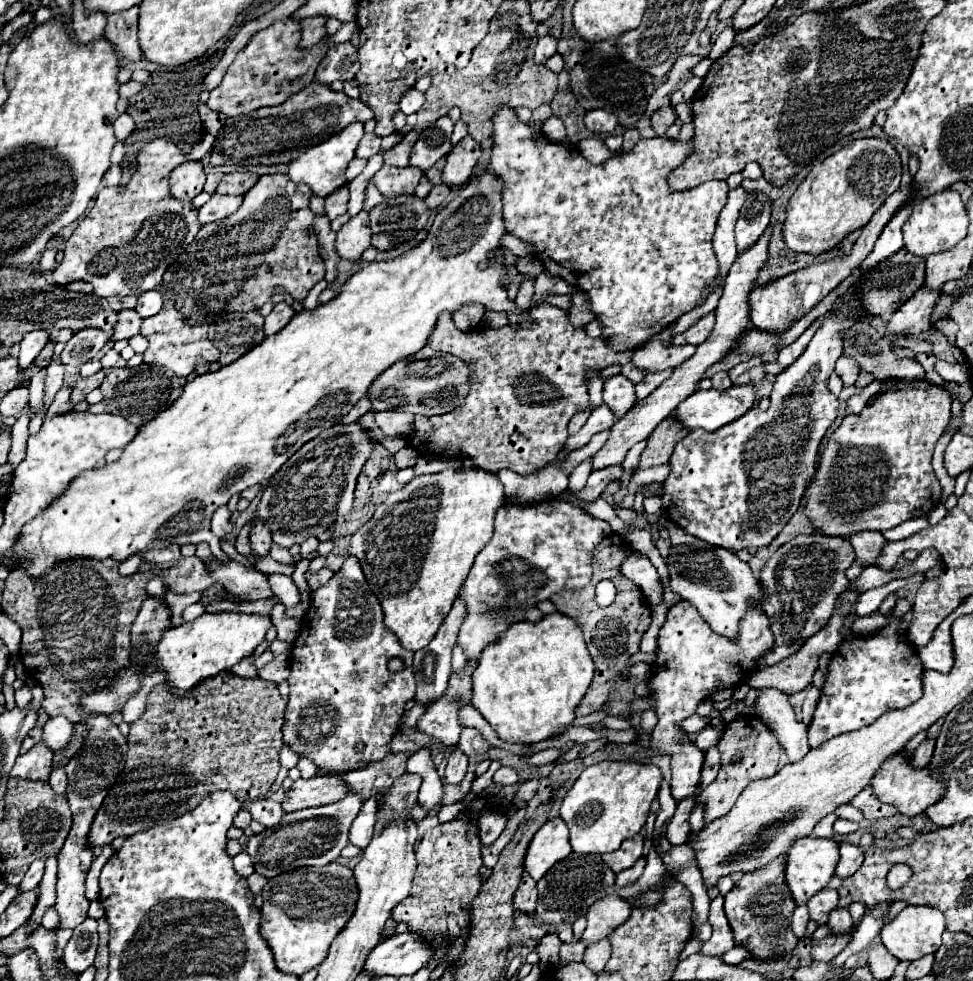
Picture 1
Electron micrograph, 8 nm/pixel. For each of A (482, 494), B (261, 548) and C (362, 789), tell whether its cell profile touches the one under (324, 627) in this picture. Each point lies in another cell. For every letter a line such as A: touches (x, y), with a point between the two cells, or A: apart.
A: touches (380, 604)
B: apart
C: touches (379, 760)

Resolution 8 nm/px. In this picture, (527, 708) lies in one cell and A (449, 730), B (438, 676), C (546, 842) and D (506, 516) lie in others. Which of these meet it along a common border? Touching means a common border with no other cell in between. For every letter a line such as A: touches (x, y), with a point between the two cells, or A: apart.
A: touches (472, 680)
B: apart
C: apart
D: touches (500, 633)

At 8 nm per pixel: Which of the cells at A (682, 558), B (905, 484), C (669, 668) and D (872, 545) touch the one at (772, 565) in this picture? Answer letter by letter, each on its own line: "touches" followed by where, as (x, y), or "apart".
A: touches (763, 591)
B: touches (835, 535)
C: touches (770, 630)
D: touches (852, 548)

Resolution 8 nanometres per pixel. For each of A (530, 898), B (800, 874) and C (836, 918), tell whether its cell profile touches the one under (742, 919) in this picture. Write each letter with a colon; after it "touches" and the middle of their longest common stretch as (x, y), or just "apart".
A: apart
B: touches (787, 884)
C: apart

